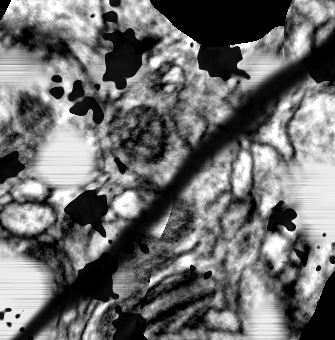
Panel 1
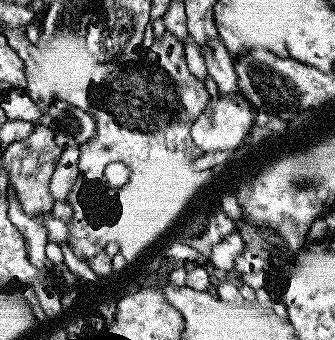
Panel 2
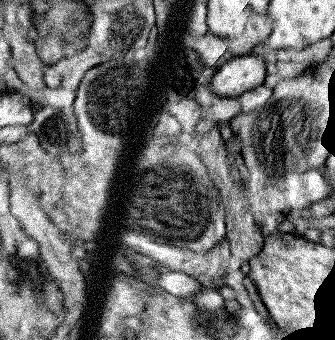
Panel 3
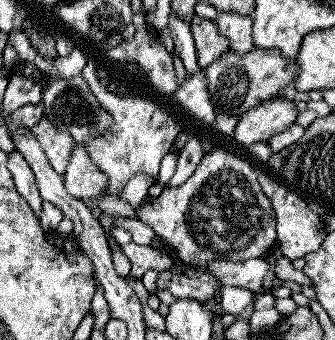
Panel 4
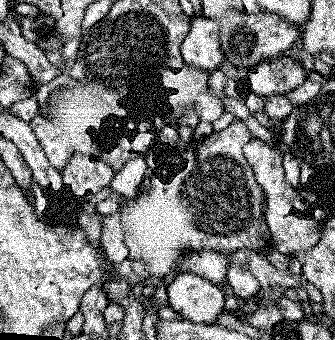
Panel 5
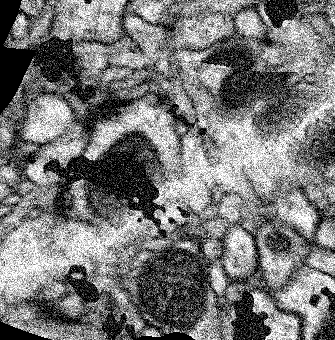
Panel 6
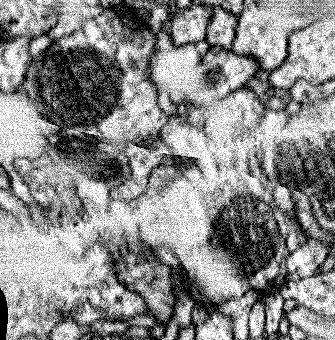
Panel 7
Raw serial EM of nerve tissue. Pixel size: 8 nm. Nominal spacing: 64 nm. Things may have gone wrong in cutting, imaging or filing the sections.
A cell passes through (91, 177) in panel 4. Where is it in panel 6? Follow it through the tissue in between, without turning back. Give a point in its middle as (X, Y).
(153, 42)

